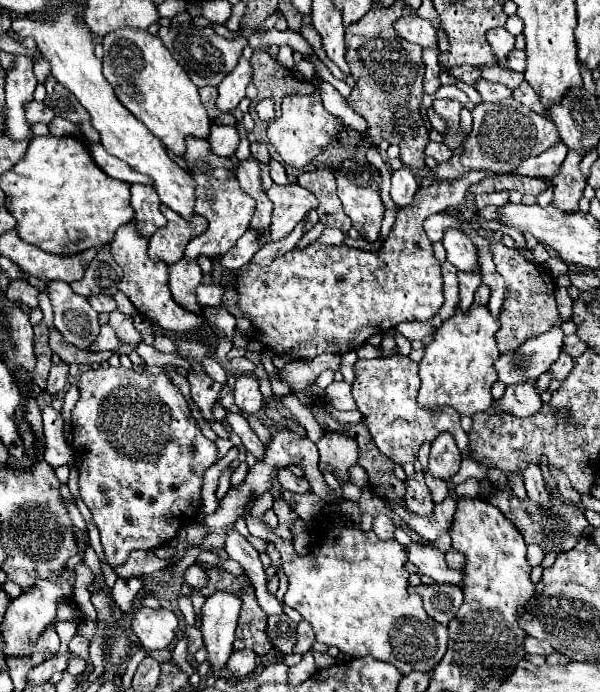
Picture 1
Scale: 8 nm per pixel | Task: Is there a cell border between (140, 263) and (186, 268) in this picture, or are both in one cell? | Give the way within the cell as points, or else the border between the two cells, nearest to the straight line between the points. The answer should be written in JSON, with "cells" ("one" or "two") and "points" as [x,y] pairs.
{"cells":"two","points":[[168,264],[168,282],[173,299],[179,305],[181,305],[182,308],[187,309],[187,311],[191,311],[191,313],[201,315]]}

